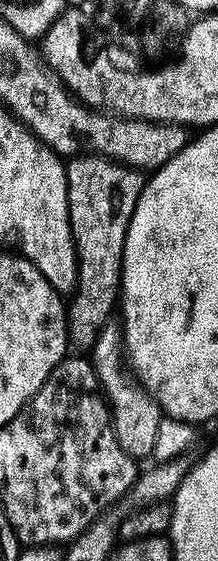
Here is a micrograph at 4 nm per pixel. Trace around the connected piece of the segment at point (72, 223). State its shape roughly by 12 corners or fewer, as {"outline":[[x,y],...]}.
{"outline":[[110,157],[65,166],[77,288],[69,339],[92,350],[119,303],[146,174]]}

